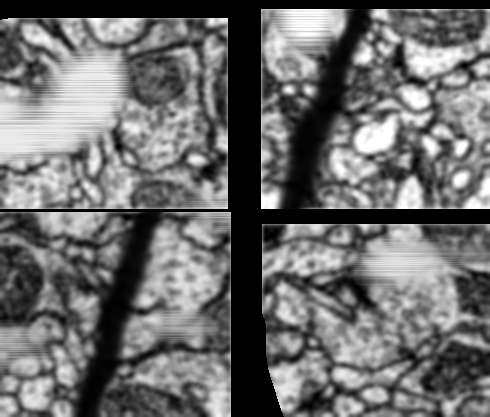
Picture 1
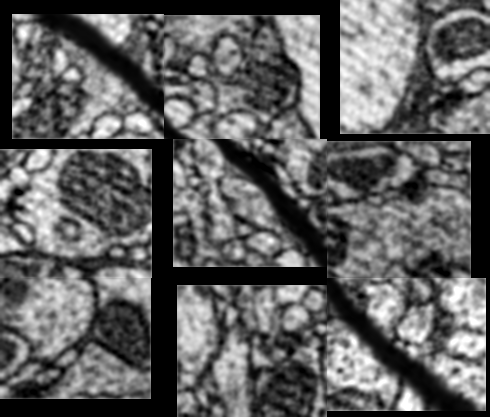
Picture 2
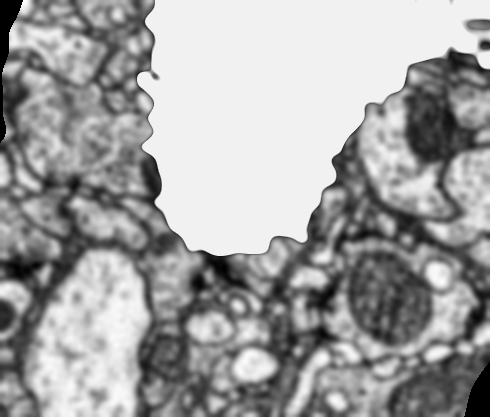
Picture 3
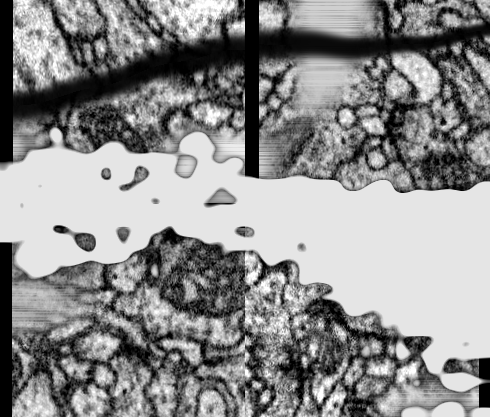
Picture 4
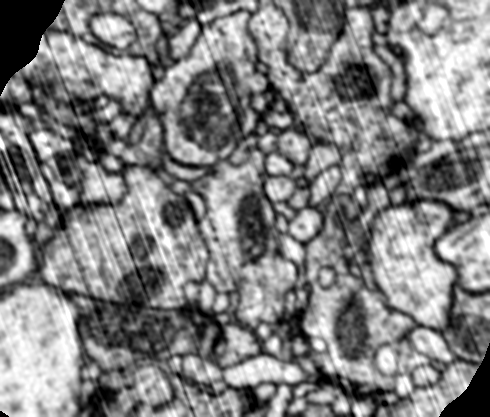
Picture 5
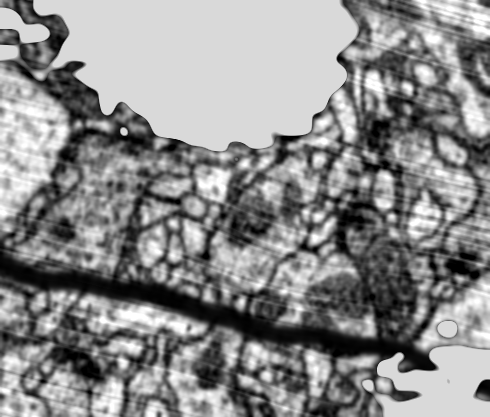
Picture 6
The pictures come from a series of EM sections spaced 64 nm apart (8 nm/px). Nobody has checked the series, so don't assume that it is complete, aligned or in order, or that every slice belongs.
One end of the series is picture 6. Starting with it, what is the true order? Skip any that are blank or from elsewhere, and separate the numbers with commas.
6, 5, 4, 1, 2, 3

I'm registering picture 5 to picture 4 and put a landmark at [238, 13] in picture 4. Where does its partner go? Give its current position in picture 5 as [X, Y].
[455, 285]

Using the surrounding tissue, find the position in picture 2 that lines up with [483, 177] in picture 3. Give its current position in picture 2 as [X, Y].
[57, 312]

